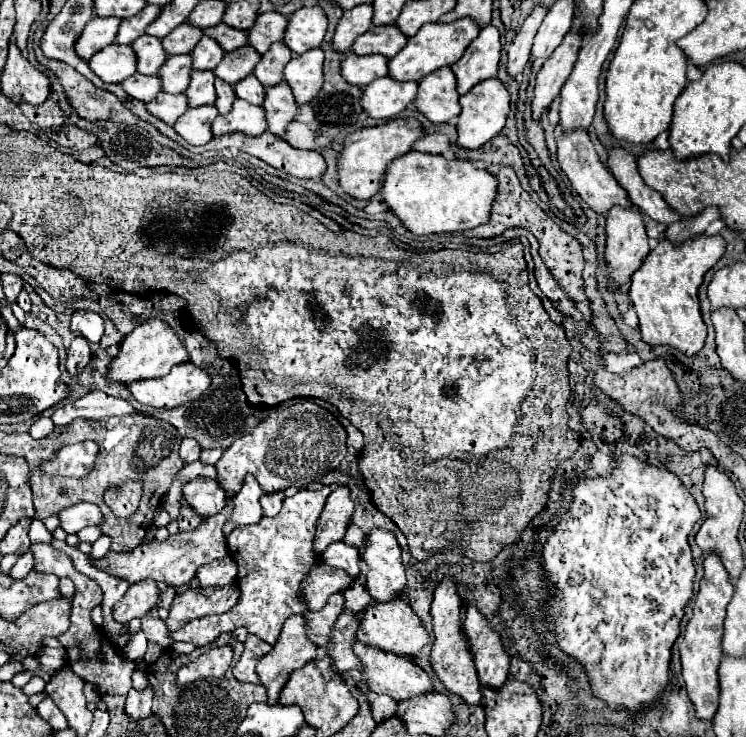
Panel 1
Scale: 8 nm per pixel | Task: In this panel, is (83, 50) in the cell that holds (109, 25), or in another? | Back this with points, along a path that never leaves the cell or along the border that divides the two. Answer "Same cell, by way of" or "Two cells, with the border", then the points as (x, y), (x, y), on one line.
Same cell, by way of (91, 32)

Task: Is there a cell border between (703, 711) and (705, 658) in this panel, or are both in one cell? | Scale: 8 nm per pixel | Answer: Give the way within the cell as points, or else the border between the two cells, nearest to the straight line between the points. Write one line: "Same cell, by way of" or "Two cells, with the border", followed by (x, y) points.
Same cell, by way of (696, 662)

